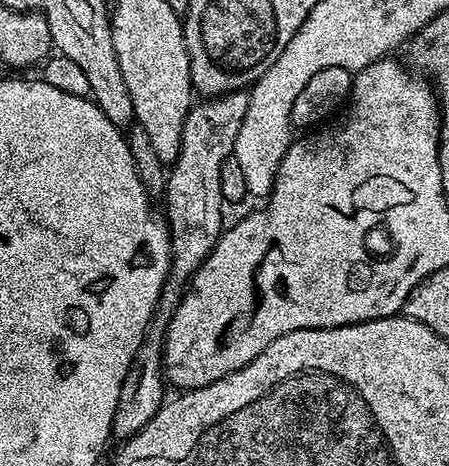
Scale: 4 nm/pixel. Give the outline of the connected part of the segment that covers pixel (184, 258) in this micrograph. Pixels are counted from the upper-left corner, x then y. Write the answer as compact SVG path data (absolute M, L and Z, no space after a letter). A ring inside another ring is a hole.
M233 90L229 94L219 94L206 97L189 107L189 115L183 124L183 140L179 144L179 156L168 167L165 179L165 193L163 195L164 215L169 223L169 239L171 240L171 260L169 262L169 279L161 289L161 295L157 301L157 311L153 314L153 321L149 324L149 332L141 342L141 347L135 352L131 360L131 368L123 380L123 388L119 388L119 404L115 408L113 417L112 437L117 440L124 440L135 436L150 422L159 412L159 408L166 401L167 383L163 373L163 343L165 341L165 329L169 326L171 316L175 308L181 302L181 295L188 287L189 280L193 273L203 264L205 257L215 248L215 244L221 239L221 232L227 209L225 197L219 188L219 168L223 160L227 160L235 148L235 136L239 136L239 128L243 124L243 116L247 116L247 104L249 95L245 90Z

